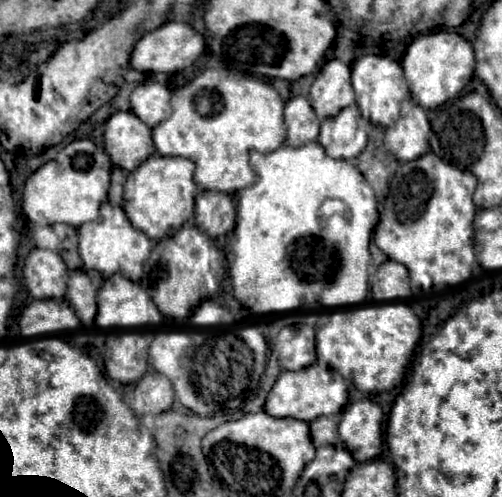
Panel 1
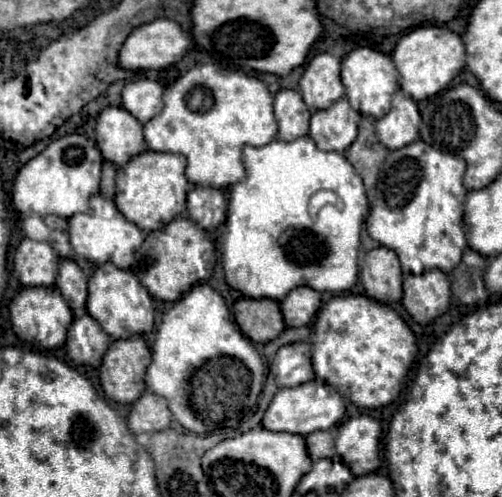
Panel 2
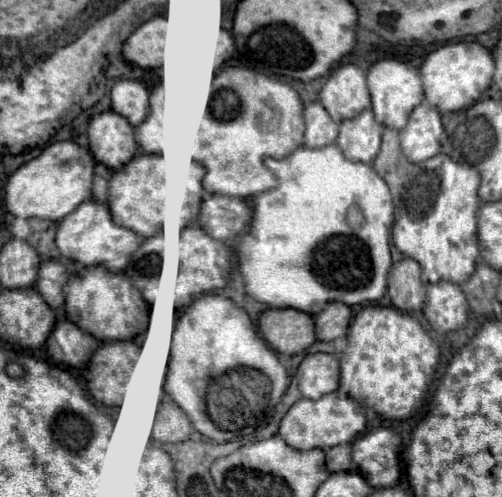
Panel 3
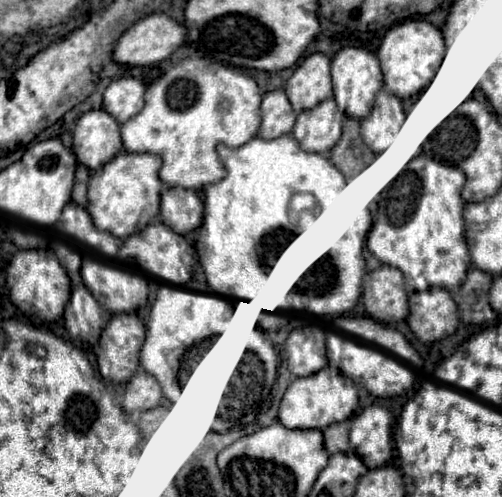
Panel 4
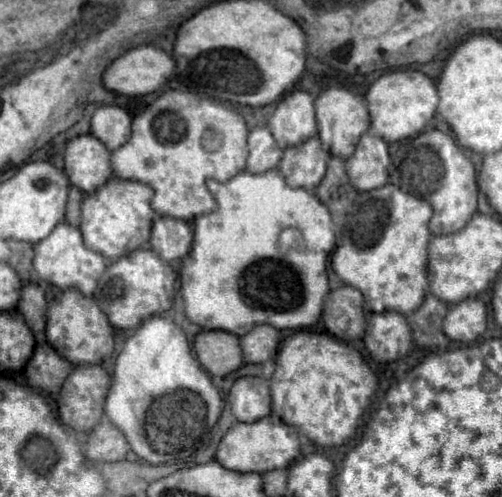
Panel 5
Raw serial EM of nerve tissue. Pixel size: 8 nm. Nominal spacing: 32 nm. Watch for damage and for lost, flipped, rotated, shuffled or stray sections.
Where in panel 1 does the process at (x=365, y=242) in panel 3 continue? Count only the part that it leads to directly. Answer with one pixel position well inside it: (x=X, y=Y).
(x=278, y=230)

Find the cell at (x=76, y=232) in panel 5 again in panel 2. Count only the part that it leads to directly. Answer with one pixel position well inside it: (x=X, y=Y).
(x=103, y=235)

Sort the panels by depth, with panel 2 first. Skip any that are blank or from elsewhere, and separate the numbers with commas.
2, 1, 4, 5, 3

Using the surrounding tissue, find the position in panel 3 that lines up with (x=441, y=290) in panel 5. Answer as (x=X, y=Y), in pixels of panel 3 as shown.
(x=492, y=257)

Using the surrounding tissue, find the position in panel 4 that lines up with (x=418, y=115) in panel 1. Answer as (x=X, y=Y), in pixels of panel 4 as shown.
(x=393, y=104)

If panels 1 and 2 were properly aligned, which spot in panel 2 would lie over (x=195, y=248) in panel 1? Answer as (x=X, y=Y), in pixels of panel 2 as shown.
(x=186, y=239)

